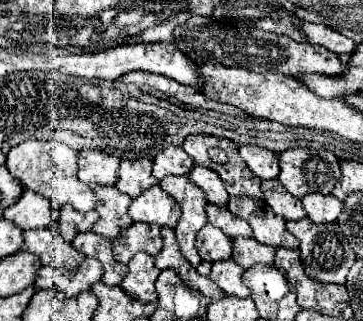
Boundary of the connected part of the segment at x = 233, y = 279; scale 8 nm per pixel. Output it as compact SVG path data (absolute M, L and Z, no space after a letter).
M223 260L223 262L215 262L211 268L209 278L225 292L231 296L239 296L239 298L247 298L249 296L249 288L243 284L241 276L243 276L243 268L239 268L239 264L235 264L233 260Z

